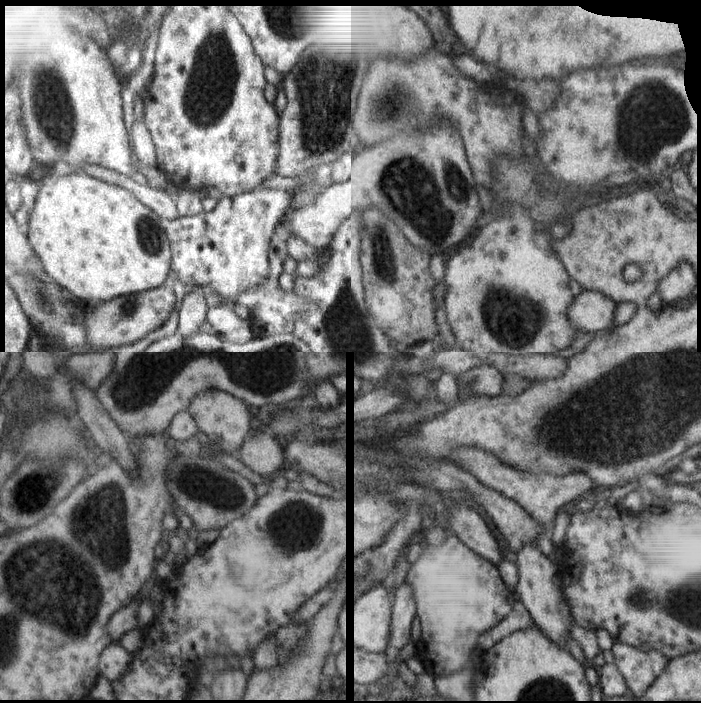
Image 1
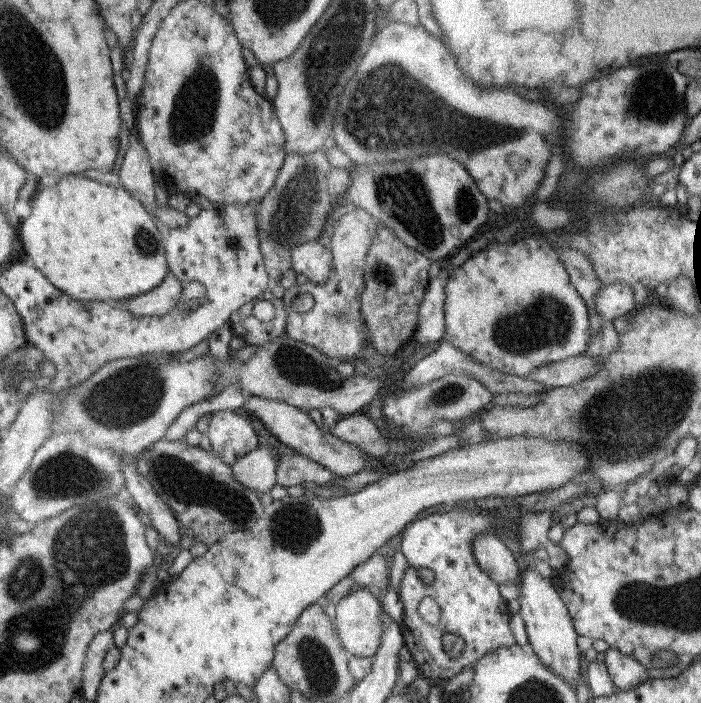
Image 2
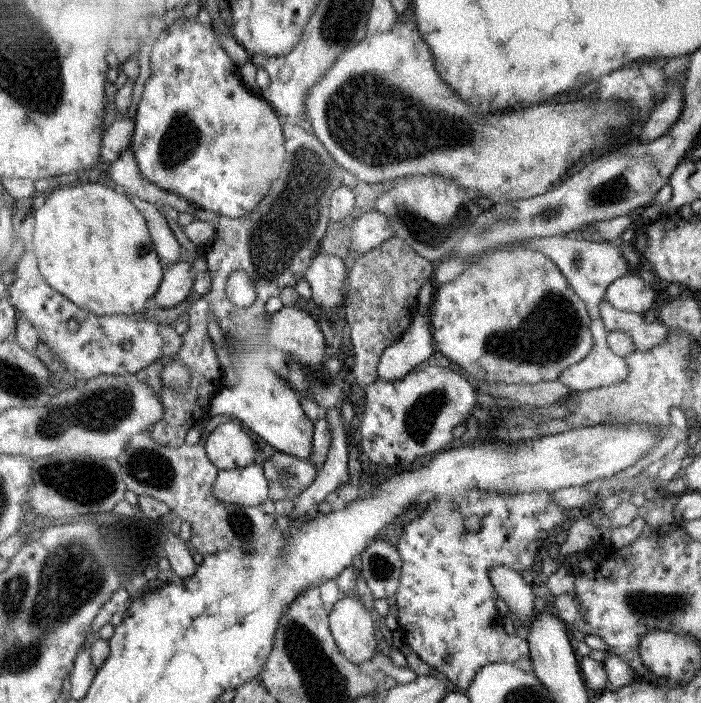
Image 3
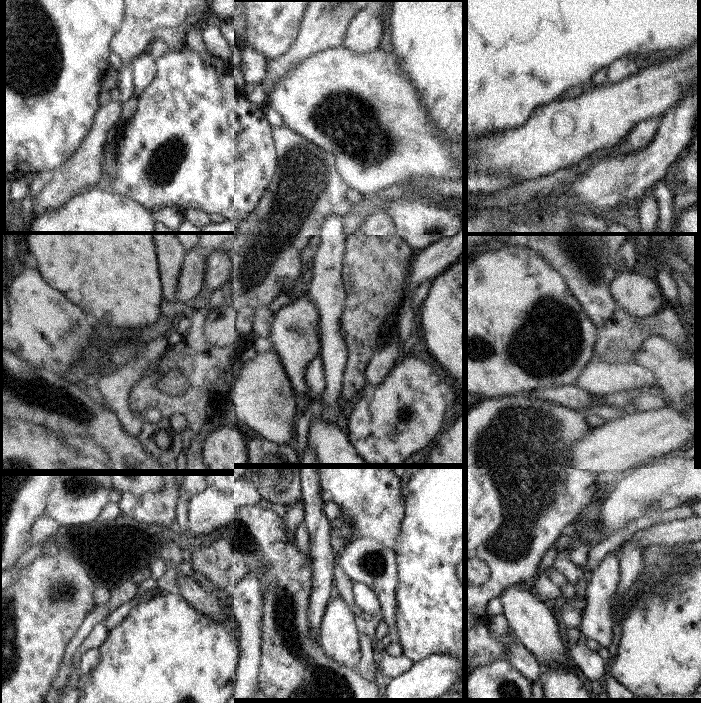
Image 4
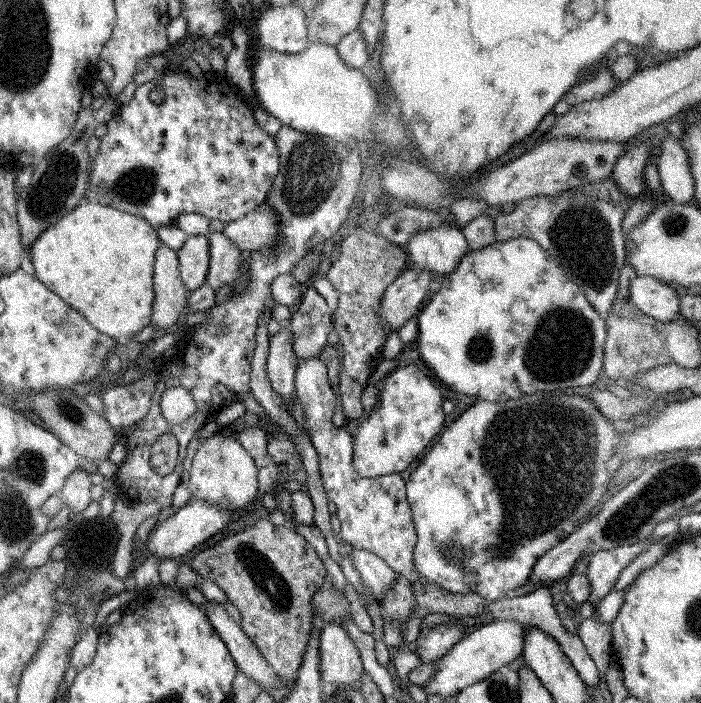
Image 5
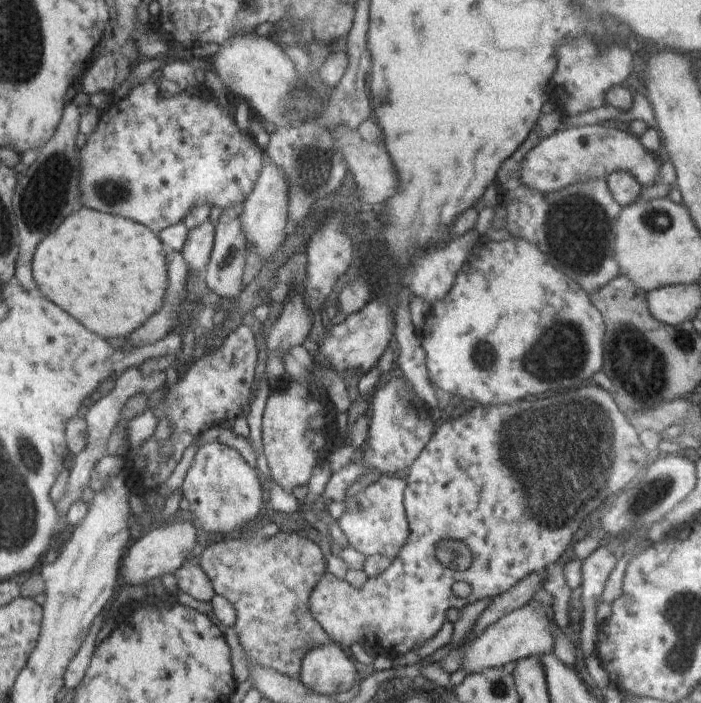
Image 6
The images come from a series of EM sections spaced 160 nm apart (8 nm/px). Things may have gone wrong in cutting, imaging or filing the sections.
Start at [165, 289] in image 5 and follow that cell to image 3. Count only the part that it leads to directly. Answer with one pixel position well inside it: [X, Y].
[170, 251]

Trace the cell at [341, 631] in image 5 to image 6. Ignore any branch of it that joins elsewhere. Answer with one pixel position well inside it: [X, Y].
[327, 670]

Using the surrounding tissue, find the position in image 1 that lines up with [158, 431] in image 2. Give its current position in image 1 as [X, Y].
[153, 427]

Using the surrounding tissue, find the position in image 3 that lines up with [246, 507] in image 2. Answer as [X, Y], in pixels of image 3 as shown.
[246, 507]

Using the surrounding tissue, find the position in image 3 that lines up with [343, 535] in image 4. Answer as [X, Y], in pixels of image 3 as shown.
[349, 540]

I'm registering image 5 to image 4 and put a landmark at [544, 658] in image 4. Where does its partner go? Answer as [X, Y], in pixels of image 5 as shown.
[544, 664]

